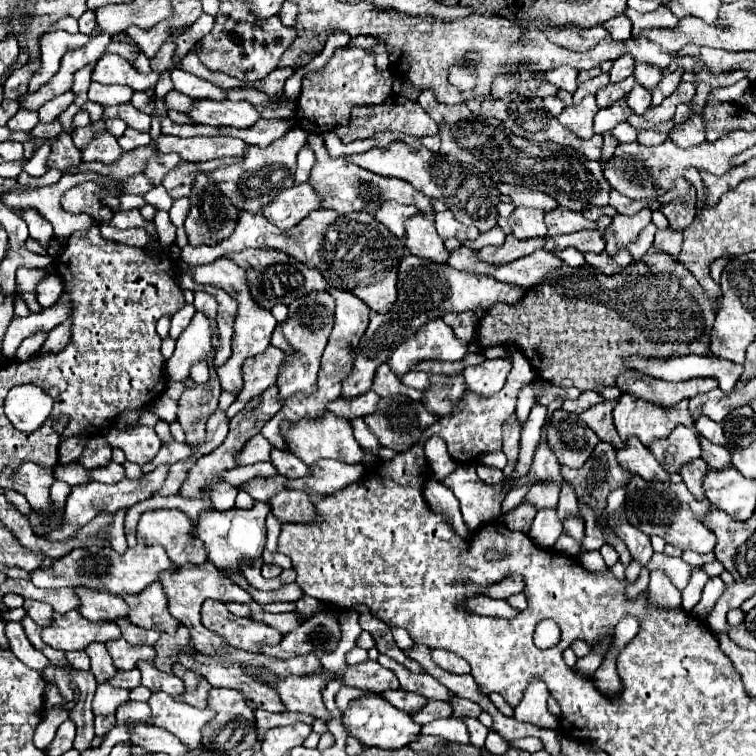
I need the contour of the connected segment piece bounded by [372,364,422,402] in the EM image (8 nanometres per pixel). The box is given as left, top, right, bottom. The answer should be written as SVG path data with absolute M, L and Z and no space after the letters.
M382 364L382 368L378 368L378 376L374 380L374 392L378 392L378 396L394 396L394 394L400 394L400 396L408 396L416 402L422 400L422 392L418 390L412 390L412 388L406 388L396 376L394 372L390 372L386 368L386 364Z

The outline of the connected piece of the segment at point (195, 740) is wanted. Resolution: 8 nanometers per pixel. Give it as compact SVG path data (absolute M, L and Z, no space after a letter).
M152 694L152 724L166 728L190 748L202 748L202 728L216 716L214 710L194 708L168 694Z

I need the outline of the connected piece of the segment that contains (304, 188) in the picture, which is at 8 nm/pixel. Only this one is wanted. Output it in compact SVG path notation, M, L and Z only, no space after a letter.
M296 184L294 188L280 192L264 210L262 214L272 220L278 228L292 228L302 218L306 218L312 210L322 208L322 198L312 186Z

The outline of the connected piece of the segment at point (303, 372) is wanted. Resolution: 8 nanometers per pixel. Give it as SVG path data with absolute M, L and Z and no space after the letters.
M312 292L306 294L298 300L294 300L290 306L288 318L276 326L274 336L272 336L272 346L278 346L282 350L294 348L294 360L282 368L282 376L278 376L278 390L280 390L280 404L284 406L286 400L294 394L314 394L318 390L318 368L320 368L320 358L326 348L332 322L334 322L334 298L328 292Z

